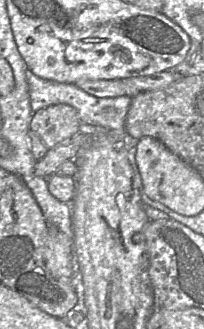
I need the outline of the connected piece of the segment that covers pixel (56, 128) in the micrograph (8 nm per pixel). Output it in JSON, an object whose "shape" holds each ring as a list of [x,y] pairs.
{"shape":[[[67,104],[51,105],[34,112],[29,124],[29,130],[40,137],[47,149],[70,140],[83,127],[77,110]]]}

